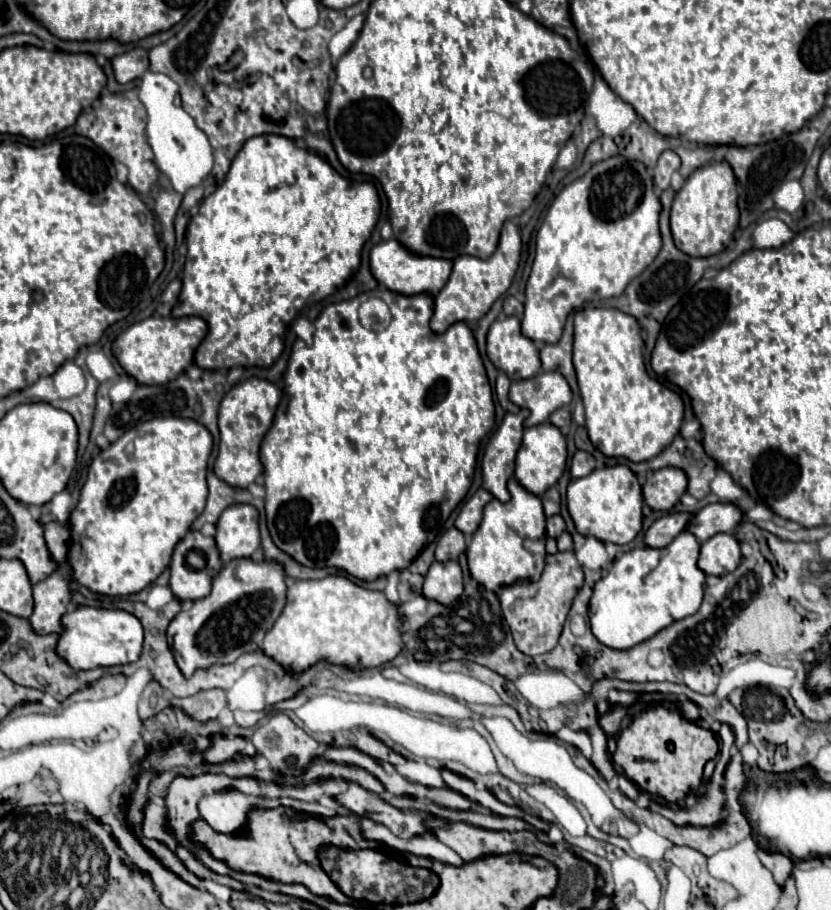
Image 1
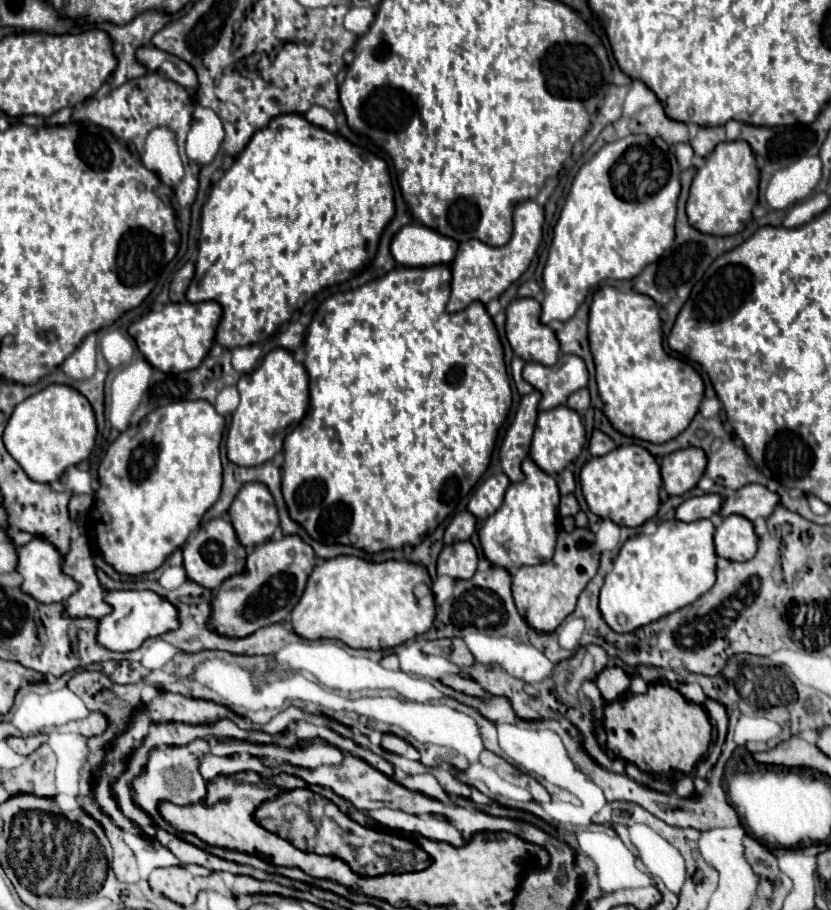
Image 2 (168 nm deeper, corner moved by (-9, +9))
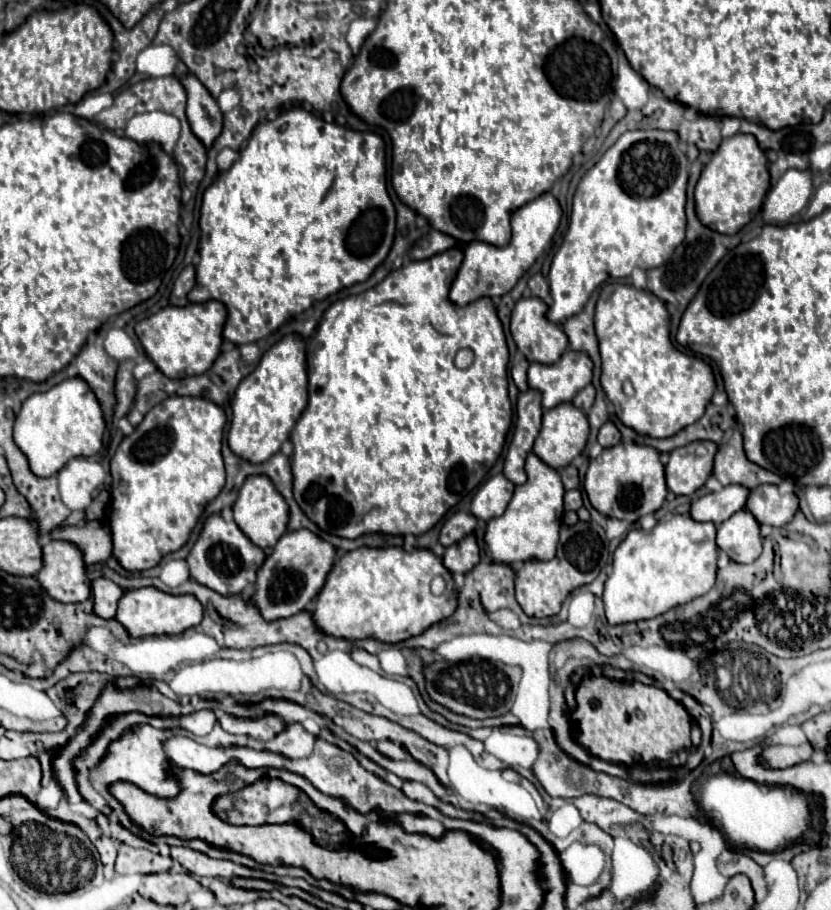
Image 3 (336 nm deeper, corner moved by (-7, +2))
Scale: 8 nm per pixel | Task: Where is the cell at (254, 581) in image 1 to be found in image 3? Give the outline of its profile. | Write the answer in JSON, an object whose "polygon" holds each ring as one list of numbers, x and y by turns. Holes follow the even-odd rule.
{"polygon":[[299,529,285,533,273,547,273,553,269,553,263,565,259,567,255,593,251,595,249,605,255,605,265,621,293,617,303,609,309,609,311,601,323,587,333,561,335,561,335,547,319,539,311,531]]}

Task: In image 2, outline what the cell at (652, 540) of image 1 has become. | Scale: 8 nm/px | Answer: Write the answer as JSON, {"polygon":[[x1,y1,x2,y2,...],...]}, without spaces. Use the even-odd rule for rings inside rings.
{"polygon":[[703,494,703,496,693,496,687,498,679,508,675,518,683,522,695,522,701,518,711,518,717,514,717,508,721,508,723,494]]}

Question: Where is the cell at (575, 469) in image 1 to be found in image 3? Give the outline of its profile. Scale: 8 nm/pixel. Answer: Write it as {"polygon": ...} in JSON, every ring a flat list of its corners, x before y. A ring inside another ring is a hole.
{"polygon":[[605,423,605,425,599,429,597,441,599,441,599,445,601,445,603,449,617,445,619,439,621,439,621,435,619,435,619,431,617,431,617,427,615,427,613,423]]}

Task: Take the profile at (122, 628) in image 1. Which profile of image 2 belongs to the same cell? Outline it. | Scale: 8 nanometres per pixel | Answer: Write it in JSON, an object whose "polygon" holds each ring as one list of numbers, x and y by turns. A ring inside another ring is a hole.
{"polygon":[[113,590,107,592,105,602,113,606,113,612,105,618,99,620,99,630,97,630,97,640,105,648,113,652,129,652,137,650,147,638,161,636,169,630,179,628,177,620,177,608,169,604,163,596,157,596,155,592,149,590]]}

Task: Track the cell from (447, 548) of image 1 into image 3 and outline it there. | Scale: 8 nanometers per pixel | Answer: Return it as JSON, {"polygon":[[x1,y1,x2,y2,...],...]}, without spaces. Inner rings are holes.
{"polygon":[[465,511,453,513,453,515,445,521,445,525,441,527,439,543,441,543,443,547,449,547,449,545,457,543,459,539,463,539,463,537,467,537,467,535,473,533,475,523,477,523,477,519,475,519,471,513,465,513]]}

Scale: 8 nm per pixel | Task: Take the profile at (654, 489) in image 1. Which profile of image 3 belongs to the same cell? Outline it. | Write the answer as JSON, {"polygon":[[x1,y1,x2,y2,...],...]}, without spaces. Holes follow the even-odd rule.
{"polygon":[[711,441,689,443,687,447,675,449,665,465,669,491,675,495,691,495,703,487,713,471,715,451,717,447]]}

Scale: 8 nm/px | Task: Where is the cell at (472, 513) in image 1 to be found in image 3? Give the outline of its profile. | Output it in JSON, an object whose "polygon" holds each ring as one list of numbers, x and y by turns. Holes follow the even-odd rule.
{"polygon":[[503,473,489,477,477,489,477,493,471,501,471,513,483,521,489,521,493,517,503,515,507,503,513,497,513,489,515,489,515,485]]}

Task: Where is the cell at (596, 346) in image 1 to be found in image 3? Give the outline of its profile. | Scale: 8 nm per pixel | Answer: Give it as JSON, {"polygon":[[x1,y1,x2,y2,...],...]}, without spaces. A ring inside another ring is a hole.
{"polygon":[[609,283,601,289,599,293,599,299,597,299,597,307,595,307,595,333,597,333,597,341,599,341,599,353,601,353,601,387,607,395,607,399,613,403,615,407,615,417,625,425,625,427,631,427,637,435,649,435,649,437,655,437,655,439,667,439,667,437,673,437,675,433,679,433,683,427,695,423,703,413,705,413,705,405,709,403,713,391,715,391,715,379,713,379,713,371,711,367,699,359,699,357,693,357,693,355,685,355,685,353,679,353,677,349,673,349,671,341,669,341,669,313,667,313,667,307,663,301,655,299,655,295,651,295,649,291,641,291,641,289,635,289,635,287,629,287,629,285,621,285,621,283],[625,381,631,381,633,389,635,389,635,395,627,397,623,393,623,383]]}

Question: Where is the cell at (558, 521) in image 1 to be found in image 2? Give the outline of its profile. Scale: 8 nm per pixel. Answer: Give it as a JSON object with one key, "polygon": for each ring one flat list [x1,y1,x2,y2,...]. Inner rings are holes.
{"polygon":[[567,494,561,498,561,504,559,504,559,514,561,516,575,516,579,512,579,502,573,494]]}

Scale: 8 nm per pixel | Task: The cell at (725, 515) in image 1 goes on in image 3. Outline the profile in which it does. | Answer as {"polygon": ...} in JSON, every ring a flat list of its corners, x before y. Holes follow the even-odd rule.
{"polygon":[[759,485,751,489,745,503,745,509,757,519,757,523,767,523,773,527,787,525,797,507,799,503,795,493,781,495,775,485]]}

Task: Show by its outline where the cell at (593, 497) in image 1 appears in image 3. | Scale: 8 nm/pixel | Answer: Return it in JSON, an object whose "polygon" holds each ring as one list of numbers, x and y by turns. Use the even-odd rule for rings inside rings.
{"polygon":[[619,443,615,447,603,449,603,453,589,463,583,487,589,503,601,515,623,519,629,523,655,513,667,497,665,471,659,461,659,453,653,447,635,443]]}

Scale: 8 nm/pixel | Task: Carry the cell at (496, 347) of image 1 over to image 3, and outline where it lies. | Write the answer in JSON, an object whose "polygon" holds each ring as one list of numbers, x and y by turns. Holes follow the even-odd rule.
{"polygon":[[537,297,519,299,511,313,511,325,509,325,511,335,515,339,517,349,527,357,529,363,543,363,543,365,557,363,563,351,567,349,567,335,563,335,561,325,547,321,545,313,547,313,547,305]]}

